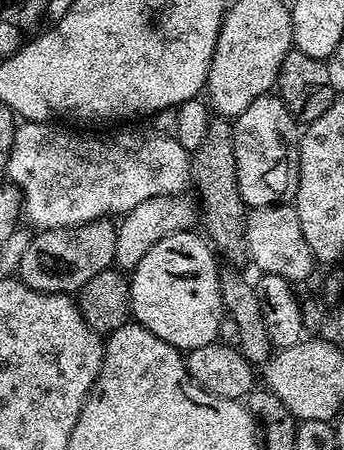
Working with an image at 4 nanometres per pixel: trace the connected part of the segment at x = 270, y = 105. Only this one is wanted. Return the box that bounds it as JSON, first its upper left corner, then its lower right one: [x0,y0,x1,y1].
[233,95,299,209]

